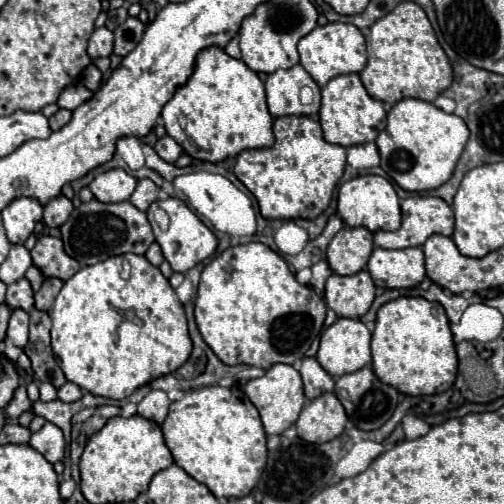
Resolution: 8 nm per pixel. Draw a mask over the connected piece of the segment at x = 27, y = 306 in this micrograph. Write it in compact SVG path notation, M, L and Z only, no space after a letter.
M20 279L12 285L8 285L8 293L6 293L6 305L14 311L14 309L24 309L24 311L32 311L34 309L34 299L32 299L32 289L30 283L26 279Z

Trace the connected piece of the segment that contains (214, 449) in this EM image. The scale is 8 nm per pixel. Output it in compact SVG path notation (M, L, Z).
M212 385L188 391L180 401L174 401L170 405L170 413L162 423L162 433L166 447L174 457L174 463L182 467L192 479L206 485L216 499L248 495L266 467L266 433L260 415L252 401L248 401L246 393L236 387L228 389Z

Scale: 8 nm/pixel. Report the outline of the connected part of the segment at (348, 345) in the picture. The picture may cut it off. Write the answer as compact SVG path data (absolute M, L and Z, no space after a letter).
M336 319L322 333L316 359L334 379L370 365L370 331L358 319Z

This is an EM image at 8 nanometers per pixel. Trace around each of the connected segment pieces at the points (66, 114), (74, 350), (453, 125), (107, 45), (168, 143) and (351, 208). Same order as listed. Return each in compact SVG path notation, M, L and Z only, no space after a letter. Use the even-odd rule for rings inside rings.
M58 109L58 111L48 119L50 129L52 129L52 131L58 131L60 127L64 127L64 125L70 121L70 117L72 117L72 111L68 111L68 109Z
M116 255L70 277L56 297L52 319L52 349L68 381L80 389L110 399L126 399L138 387L174 373L192 353L184 307L168 279L144 255Z
M402 99L388 113L388 125L380 131L376 147L380 151L380 167L404 191L430 191L444 185L468 141L468 127L458 115L444 113L428 101Z
M106 27L102 29L96 29L90 37L90 43L88 43L88 55L92 61L96 61L98 57L108 57L112 55L112 43L114 43L114 35L112 31L108 31Z
M162 137L162 139L158 139L158 143L154 145L154 151L166 161L166 163L174 163L180 155L182 155L182 149L180 149L180 145L172 139L172 137Z
M360 175L342 183L338 191L338 215L348 227L366 227L368 231L400 229L400 199L388 179L378 175Z

